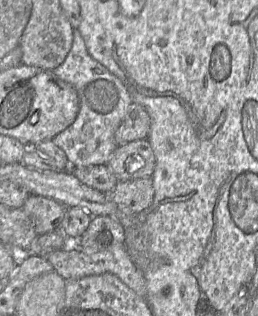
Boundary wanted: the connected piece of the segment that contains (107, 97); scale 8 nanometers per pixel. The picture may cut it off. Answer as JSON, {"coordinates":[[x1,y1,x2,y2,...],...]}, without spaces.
{"coordinates":[[78,29,73,31,72,47,67,57,52,71,75,88,80,102,75,121,57,134,52,141,64,151,70,167,107,164,118,147,115,132,132,103,127,88,108,68,90,56]]}

